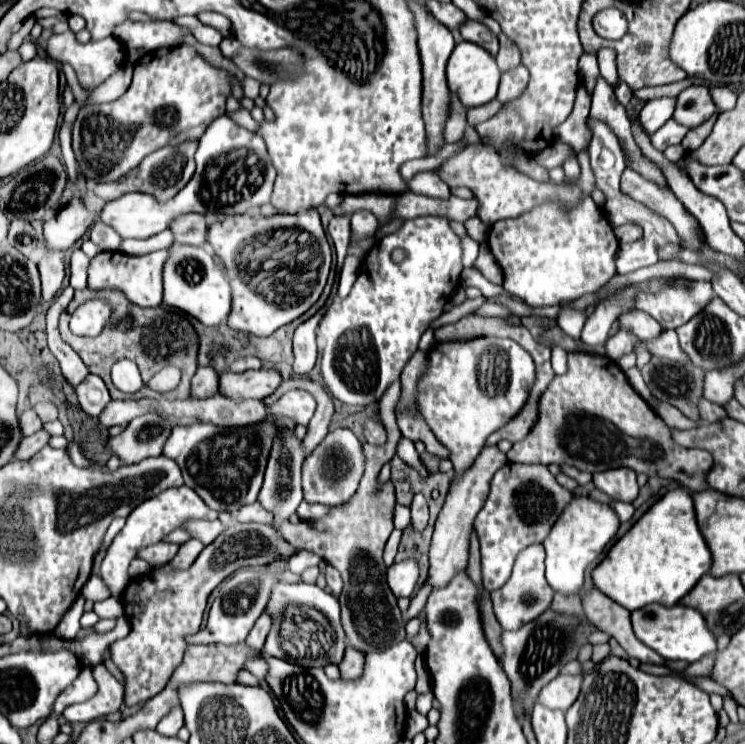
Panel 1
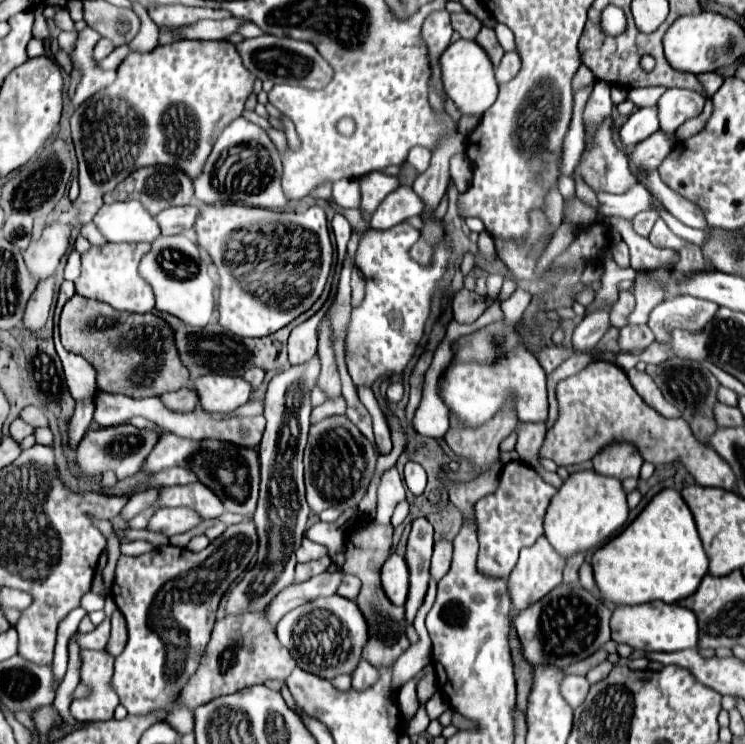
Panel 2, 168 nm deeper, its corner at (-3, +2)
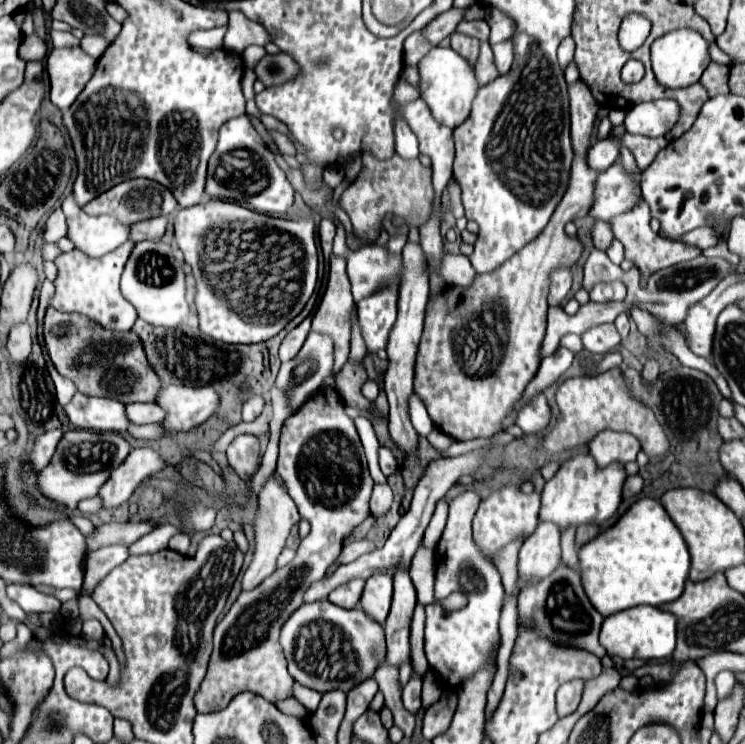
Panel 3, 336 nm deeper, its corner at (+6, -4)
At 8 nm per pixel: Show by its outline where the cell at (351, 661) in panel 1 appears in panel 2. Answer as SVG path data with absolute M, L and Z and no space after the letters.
M361 660L359 666L357 666L357 670L351 674L351 678L353 678L353 688L355 688L355 690L369 688L369 686L377 680L377 668L371 666L369 662Z

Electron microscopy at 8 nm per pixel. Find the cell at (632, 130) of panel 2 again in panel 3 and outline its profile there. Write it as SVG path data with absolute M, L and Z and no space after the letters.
M616 136L616 140L602 140L602 142L596 142L588 148L588 166L596 172L604 172L608 170L614 162L616 162L616 156L618 156L618 148L622 146L620 142L620 136Z

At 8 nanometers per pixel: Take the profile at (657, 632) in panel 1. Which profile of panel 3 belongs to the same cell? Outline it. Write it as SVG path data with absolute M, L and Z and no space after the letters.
M634 606L622 612L616 612L602 622L600 644L610 656L624 660L644 658L644 660L662 660L672 656L676 646L676 616L662 612L656 606Z

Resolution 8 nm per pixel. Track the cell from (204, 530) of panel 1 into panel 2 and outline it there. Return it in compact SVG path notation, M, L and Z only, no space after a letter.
M165 508L165 510L155 512L155 516L147 528L155 530L155 532L163 532L167 536L175 536L175 534L189 532L191 528L199 526L201 522L205 522L205 520L199 518L199 514L189 508Z

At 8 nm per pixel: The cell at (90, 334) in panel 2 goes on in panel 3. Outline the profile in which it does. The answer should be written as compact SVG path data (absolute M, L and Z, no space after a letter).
M48 306L44 314L44 344L54 368L64 378L70 378L86 396L106 396L122 404L154 402L162 388L160 378L146 360L140 338L132 330L110 332L84 316L62 314Z

